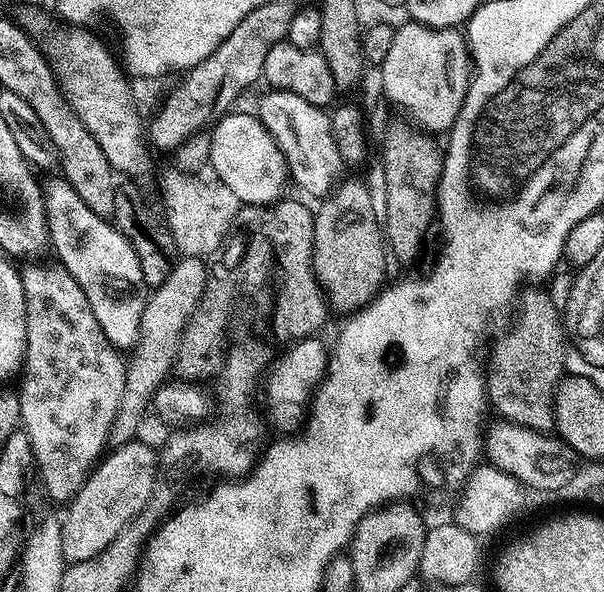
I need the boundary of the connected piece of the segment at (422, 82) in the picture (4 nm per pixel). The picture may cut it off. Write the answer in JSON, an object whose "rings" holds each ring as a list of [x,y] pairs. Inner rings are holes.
{"rings":[[[406,22],[393,34],[393,47],[381,65],[384,94],[392,105],[400,104],[421,128],[446,133],[455,124],[471,85],[473,61],[466,35],[459,28],[430,28]]]}

